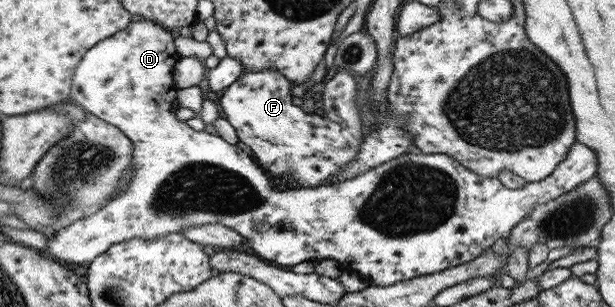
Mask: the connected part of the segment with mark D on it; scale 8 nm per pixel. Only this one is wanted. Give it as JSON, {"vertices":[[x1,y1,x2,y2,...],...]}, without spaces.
{"vertices":[[152,21,130,22,124,29,89,47,78,60,71,79,69,101,116,126,130,140,135,171,128,188,118,198,110,200,99,211,63,229,56,229,46,240,46,249,39,251,44,257,71,266,88,265,113,243,134,237,156,238,180,233,183,227,218,223,241,234,248,250,266,262,293,266,312,258,335,259,342,270,356,273,372,286,385,287,476,259,494,241,506,240,510,229,536,207,574,190,596,174,593,152,576,143,550,175,538,182,527,182,521,189,507,189,496,178,480,178,448,155,413,151,335,185,275,191,262,167,242,149,228,145,218,135,195,131,176,118,177,87,172,79,172,68,181,57,176,53,174,36,175,33]]}

